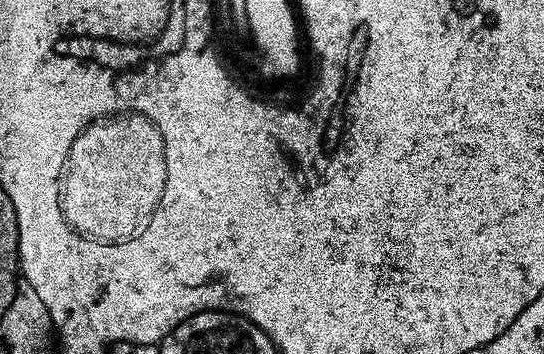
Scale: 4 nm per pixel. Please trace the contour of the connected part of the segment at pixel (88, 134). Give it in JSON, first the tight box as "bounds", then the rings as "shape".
{"bounds":[59,114,165,242],"shape":[[[113,114],[89,123],[73,140],[59,188],[63,219],[76,235],[96,242],[128,242],[149,228],[165,192],[165,140],[144,114]]]}

